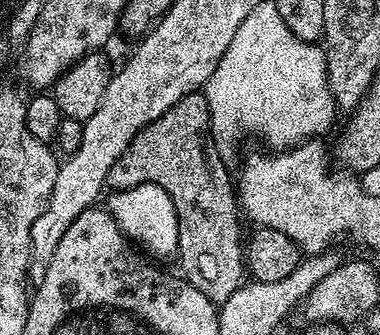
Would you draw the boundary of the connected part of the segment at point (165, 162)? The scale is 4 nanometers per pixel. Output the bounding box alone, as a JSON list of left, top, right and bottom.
[106,91,244,306]

